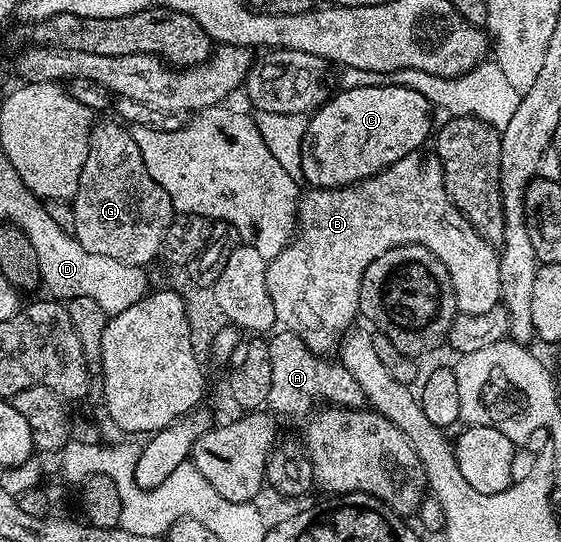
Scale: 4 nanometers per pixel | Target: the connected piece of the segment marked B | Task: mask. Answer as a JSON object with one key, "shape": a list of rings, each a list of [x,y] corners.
{"shape":[[[418,151],[403,155],[391,167],[379,171],[374,177],[339,189],[309,187],[300,194],[297,203],[295,232],[283,252],[268,258],[265,275],[267,295],[275,305],[277,325],[282,330],[299,335],[313,353],[329,355],[338,348],[339,338],[359,317],[357,292],[363,279],[363,271],[383,251],[391,251],[397,245],[422,245],[447,267],[455,291],[458,310],[465,315],[483,315],[485,311],[501,303],[498,250],[483,240],[479,231],[464,217],[445,190],[443,167],[436,152]]]}

